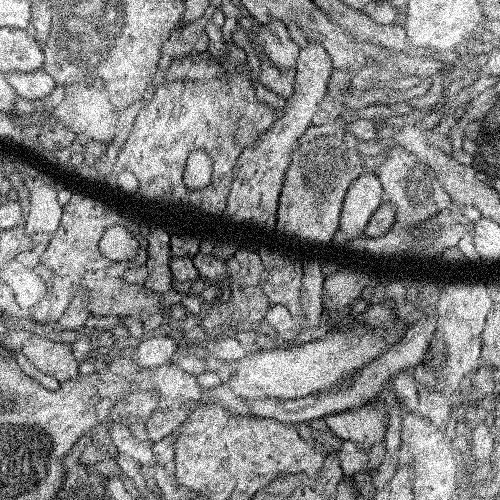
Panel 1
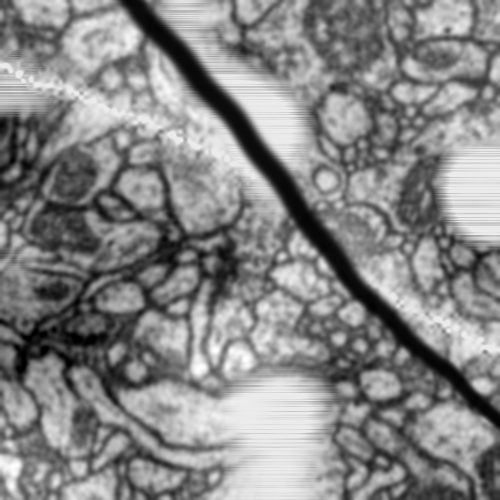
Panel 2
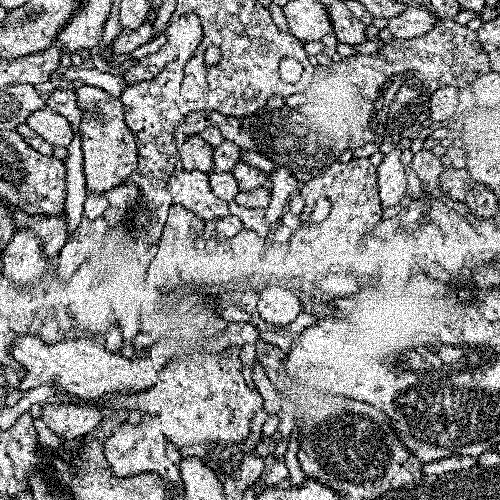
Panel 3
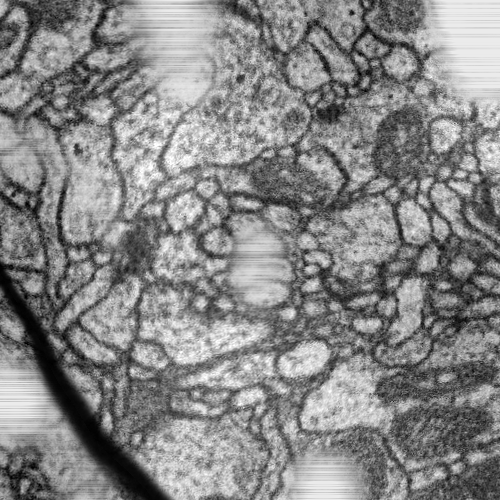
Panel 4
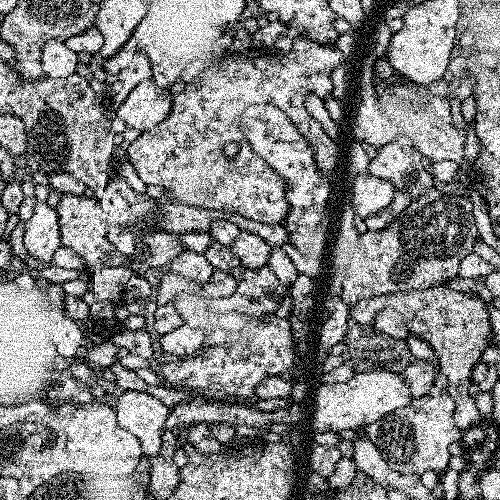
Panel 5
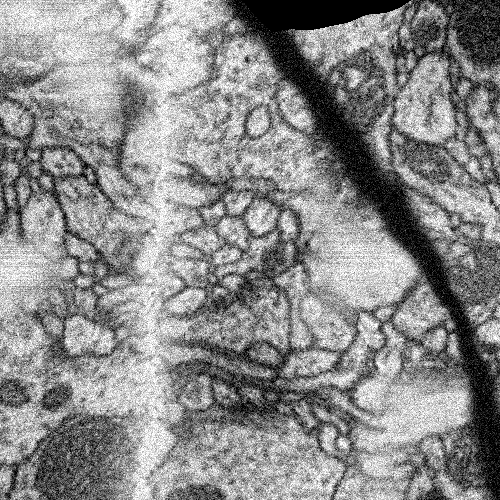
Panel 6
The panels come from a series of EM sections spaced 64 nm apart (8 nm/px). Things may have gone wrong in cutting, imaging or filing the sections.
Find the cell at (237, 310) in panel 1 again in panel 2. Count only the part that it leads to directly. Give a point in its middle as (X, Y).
(275, 336)

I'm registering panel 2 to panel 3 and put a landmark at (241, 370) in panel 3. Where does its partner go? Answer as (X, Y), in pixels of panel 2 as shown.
(337, 444)

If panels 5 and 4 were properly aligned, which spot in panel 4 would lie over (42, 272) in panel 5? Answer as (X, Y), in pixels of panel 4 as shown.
(419, 273)

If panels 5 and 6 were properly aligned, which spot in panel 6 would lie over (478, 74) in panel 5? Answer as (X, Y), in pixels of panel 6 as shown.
(488, 128)

